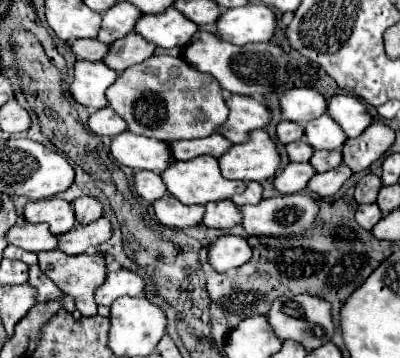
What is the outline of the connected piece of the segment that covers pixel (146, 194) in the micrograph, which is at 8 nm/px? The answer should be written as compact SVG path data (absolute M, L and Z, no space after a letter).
M136 171L134 173L134 191L148 203L154 203L156 199L166 195L166 185L162 183L160 175L154 171Z

